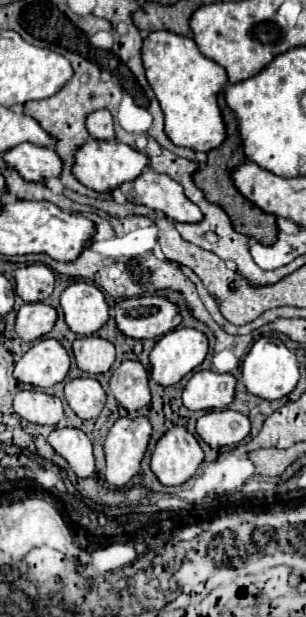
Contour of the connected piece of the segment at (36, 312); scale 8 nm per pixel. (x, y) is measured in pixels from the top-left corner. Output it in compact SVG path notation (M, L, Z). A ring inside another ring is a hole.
M26 303L18 309L16 315L16 333L22 341L30 343L46 333L52 331L54 323L58 319L58 313L52 305L46 303Z

